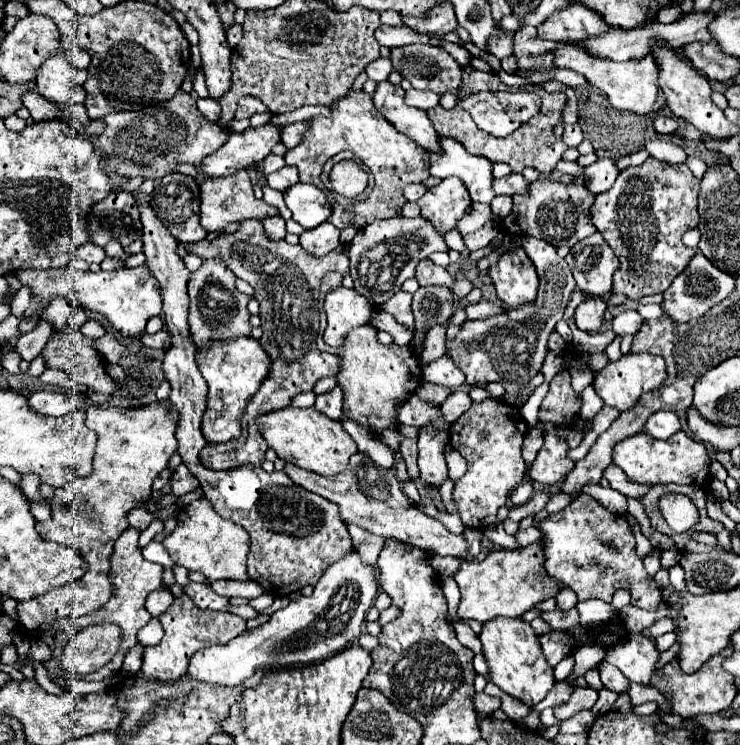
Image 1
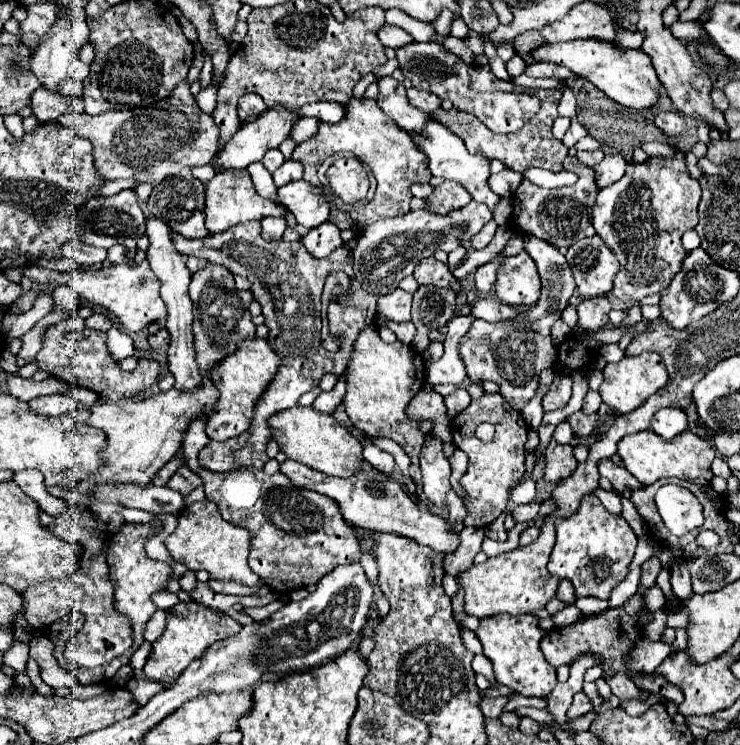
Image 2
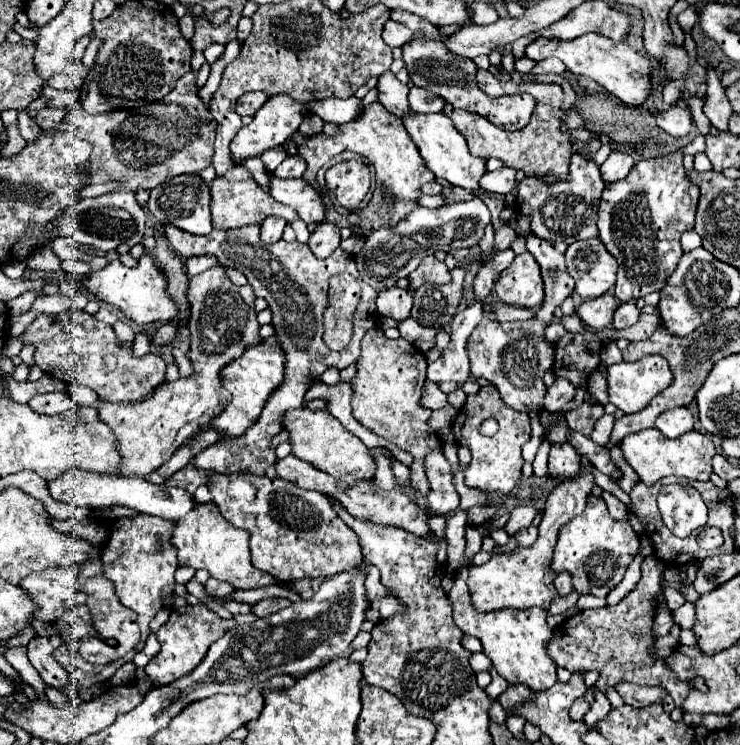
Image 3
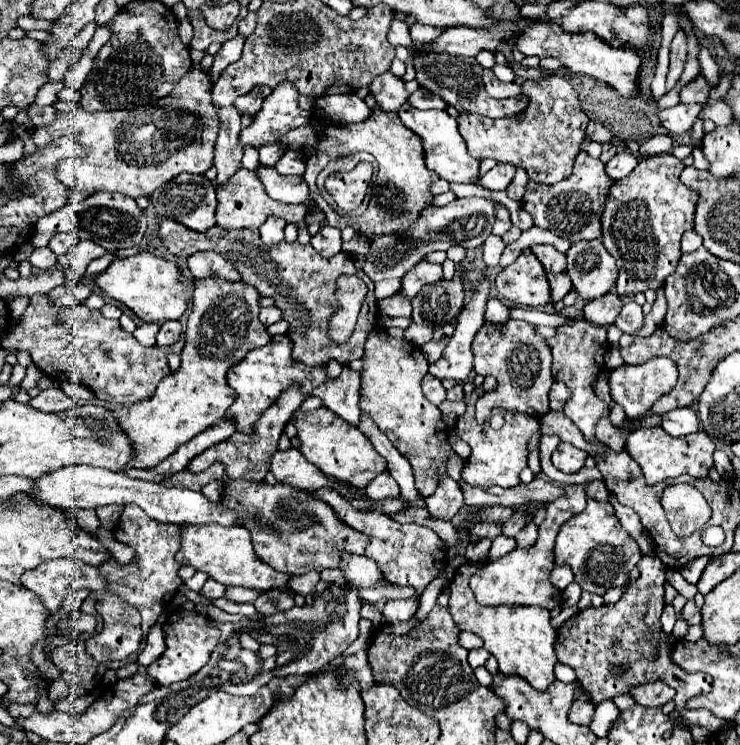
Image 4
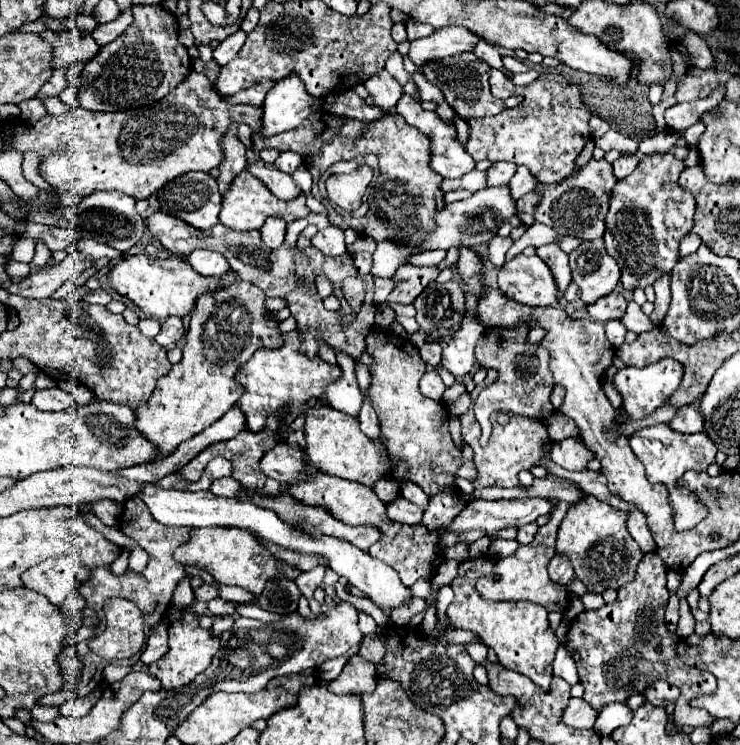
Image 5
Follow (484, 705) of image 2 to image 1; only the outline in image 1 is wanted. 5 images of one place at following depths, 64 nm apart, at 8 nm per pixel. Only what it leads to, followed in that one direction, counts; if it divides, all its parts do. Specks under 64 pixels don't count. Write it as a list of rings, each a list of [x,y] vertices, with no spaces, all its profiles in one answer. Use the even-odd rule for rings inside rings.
[[[480,692],[480,694],[474,696],[474,706],[476,706],[476,710],[478,710],[482,716],[490,716],[492,712],[500,710],[502,700],[500,700],[500,698],[494,698],[494,696],[488,696],[488,694],[484,694],[484,692]]]

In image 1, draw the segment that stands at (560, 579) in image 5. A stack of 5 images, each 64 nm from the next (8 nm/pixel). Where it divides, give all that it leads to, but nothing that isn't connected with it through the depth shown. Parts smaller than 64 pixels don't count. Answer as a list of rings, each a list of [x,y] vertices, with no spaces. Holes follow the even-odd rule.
[[[564,586],[564,588],[558,592],[558,596],[556,596],[556,604],[558,604],[560,610],[574,608],[576,602],[578,602],[578,598],[576,598],[576,594],[572,592],[572,588],[568,588],[568,586]]]

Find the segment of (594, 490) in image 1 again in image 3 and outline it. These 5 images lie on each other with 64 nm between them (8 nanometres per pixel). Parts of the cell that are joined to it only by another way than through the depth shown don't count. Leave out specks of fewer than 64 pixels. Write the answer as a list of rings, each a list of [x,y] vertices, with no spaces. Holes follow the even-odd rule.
[[[604,492],[602,498],[604,498],[604,502],[606,502],[606,506],[608,506],[608,510],[610,510],[610,514],[612,514],[614,520],[618,520],[618,522],[630,522],[628,508],[626,508],[626,506],[616,498],[616,496]]]

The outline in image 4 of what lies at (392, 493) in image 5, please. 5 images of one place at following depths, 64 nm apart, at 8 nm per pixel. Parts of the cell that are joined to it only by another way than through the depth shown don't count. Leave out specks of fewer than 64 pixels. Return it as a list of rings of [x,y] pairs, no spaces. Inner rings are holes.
[[[382,472],[376,480],[372,480],[372,484],[364,492],[374,500],[386,500],[386,498],[400,496],[398,484],[396,484],[396,480],[392,480],[392,476],[388,476],[388,472]]]

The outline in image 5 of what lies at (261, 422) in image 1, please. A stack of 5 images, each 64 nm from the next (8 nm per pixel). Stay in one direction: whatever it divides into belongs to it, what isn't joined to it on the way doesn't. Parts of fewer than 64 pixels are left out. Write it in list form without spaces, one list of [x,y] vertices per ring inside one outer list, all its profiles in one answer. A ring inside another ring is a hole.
[[[334,408],[310,410],[304,424],[304,432],[306,432],[306,454],[312,460],[312,464],[324,474],[348,478],[366,486],[374,486],[390,470],[388,454],[384,452],[380,442],[368,438],[360,430],[360,422],[356,416],[338,412]]]

